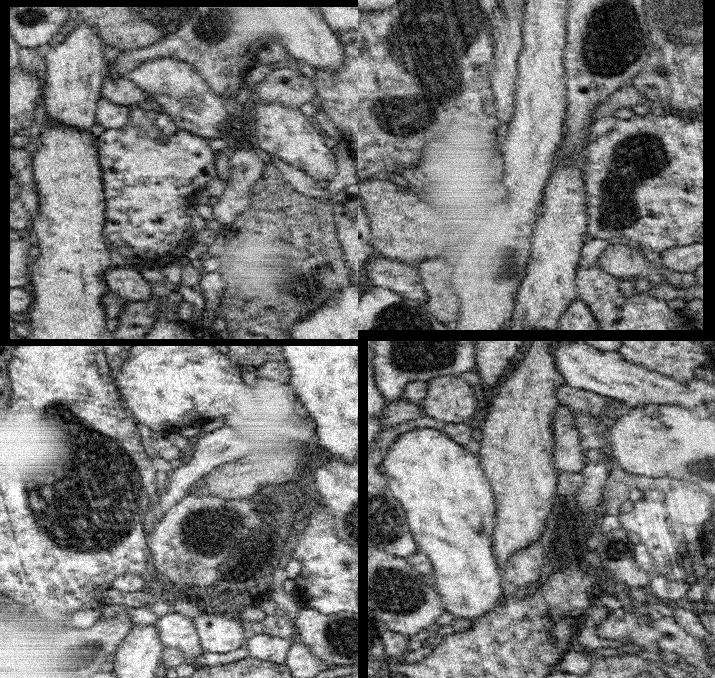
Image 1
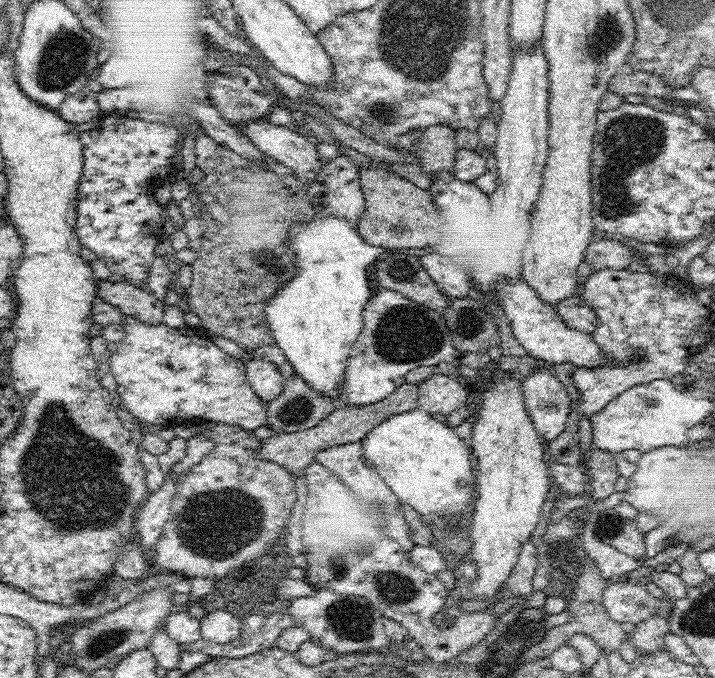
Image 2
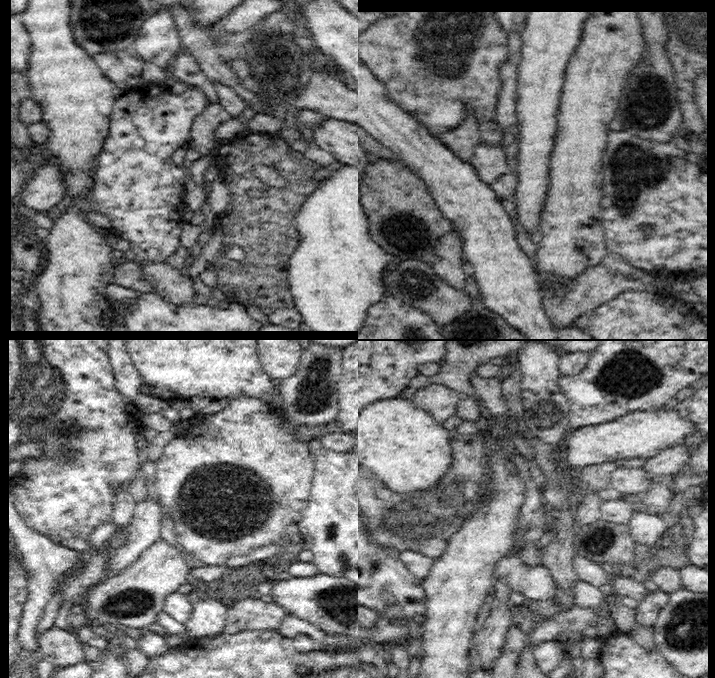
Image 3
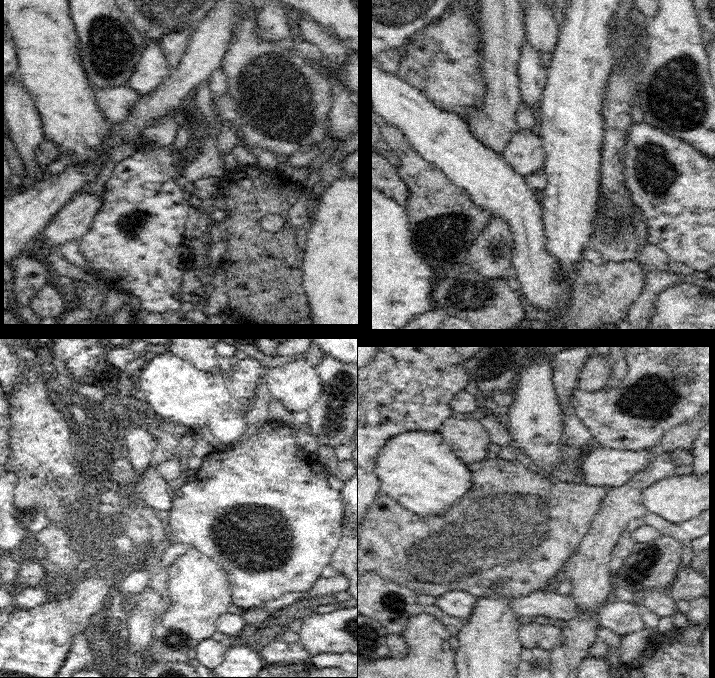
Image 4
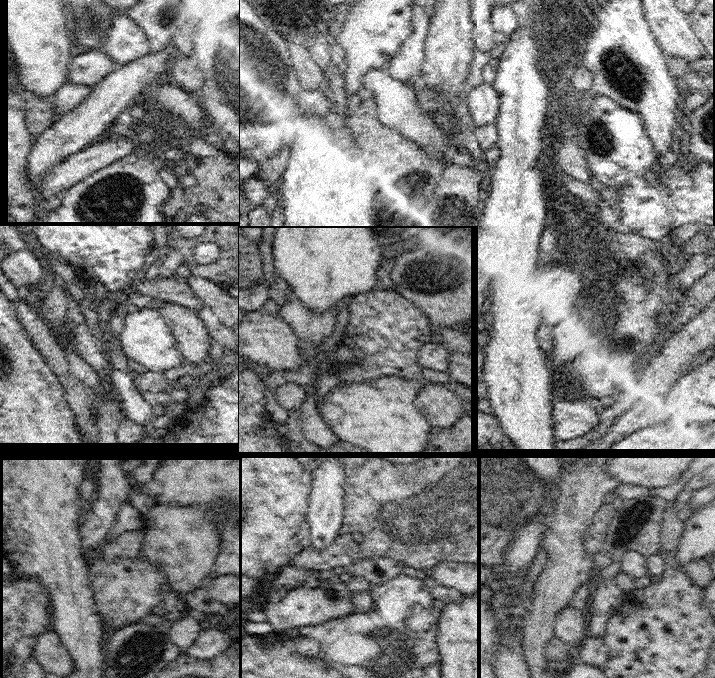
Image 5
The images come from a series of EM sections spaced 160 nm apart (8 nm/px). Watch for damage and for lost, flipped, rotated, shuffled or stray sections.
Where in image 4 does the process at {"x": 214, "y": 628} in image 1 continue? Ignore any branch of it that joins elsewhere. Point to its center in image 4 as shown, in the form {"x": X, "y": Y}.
{"x": 241, "y": 663}

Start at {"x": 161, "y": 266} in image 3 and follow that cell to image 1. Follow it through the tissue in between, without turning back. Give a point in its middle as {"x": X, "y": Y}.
{"x": 126, "y": 281}

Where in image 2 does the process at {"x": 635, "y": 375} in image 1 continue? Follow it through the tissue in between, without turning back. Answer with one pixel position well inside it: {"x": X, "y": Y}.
{"x": 537, "y": 325}

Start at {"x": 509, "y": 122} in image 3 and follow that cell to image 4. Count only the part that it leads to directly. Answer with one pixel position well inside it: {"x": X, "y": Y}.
{"x": 532, "y": 75}

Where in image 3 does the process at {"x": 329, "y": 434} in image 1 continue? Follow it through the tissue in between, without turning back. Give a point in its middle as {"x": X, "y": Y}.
{"x": 348, "y": 252}

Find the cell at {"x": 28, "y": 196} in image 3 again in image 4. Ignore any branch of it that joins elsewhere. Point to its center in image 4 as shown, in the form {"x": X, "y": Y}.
{"x": 71, "y": 225}

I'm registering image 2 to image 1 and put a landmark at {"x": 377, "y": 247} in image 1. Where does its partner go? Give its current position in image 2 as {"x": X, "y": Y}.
{"x": 374, "y": 247}

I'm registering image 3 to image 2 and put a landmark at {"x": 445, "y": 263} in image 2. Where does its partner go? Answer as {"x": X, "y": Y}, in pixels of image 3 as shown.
{"x": 450, "y": 272}

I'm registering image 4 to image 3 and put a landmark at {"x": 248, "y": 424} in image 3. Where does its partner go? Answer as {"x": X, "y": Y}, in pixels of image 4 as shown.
{"x": 266, "y": 461}

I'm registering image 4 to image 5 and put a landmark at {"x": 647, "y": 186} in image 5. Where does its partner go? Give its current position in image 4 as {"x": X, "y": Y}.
{"x": 701, "y": 217}

